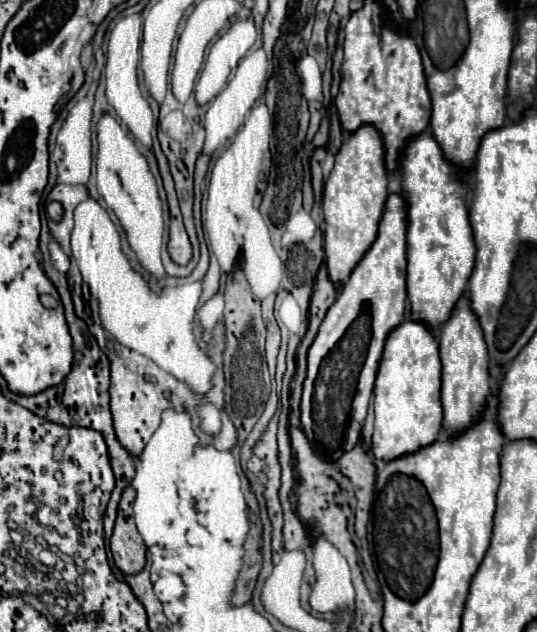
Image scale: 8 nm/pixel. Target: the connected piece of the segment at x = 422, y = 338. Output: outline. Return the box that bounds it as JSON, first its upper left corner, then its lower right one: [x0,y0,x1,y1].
[372,319,442,459]

